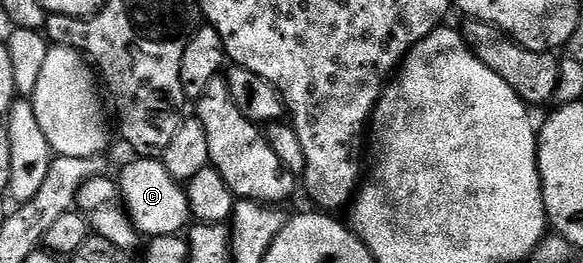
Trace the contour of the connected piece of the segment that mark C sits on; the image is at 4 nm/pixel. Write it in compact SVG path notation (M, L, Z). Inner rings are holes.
M135 157L122 170L120 189L122 205L125 206L139 235L147 239L169 234L182 234L187 229L186 222L191 221L190 209L183 183L176 181L157 158Z

